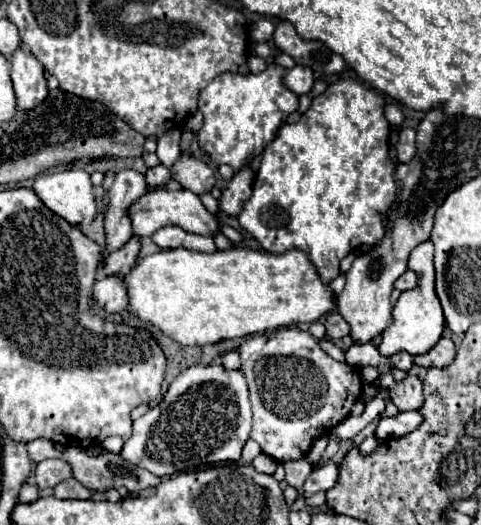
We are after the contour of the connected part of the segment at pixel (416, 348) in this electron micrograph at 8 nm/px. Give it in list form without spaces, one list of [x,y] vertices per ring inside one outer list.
[[[427,240],[419,244],[411,256],[409,256],[409,268],[417,274],[419,284],[413,290],[401,292],[395,308],[393,308],[393,324],[383,332],[383,340],[379,344],[379,352],[383,356],[393,356],[401,350],[409,352],[411,356],[421,356],[435,346],[435,342],[441,338],[445,328],[443,310],[439,304],[439,298],[435,294],[435,270],[433,270],[433,242]]]

